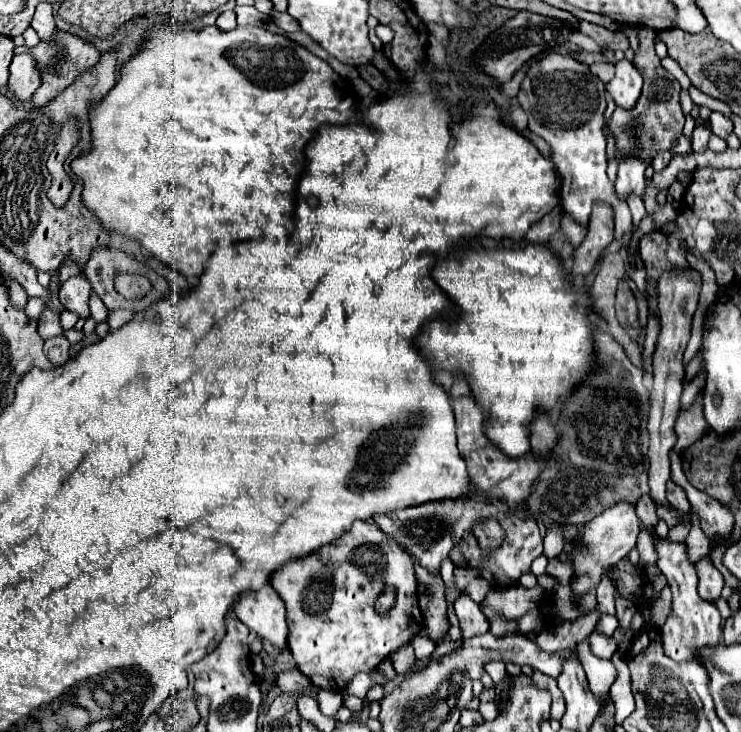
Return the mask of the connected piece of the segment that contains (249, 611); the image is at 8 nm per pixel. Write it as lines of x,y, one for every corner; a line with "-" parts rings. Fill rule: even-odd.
270,584
262,586
260,590
240,594
232,610
260,638
272,642
278,650
286,648
286,608

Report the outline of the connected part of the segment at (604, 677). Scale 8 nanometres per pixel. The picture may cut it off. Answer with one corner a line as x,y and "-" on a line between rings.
582,640
576,644
576,654
584,666
584,672
586,672
586,678
588,678
588,684
594,696
600,698
602,694
608,694
610,686
618,678
618,670
614,668
614,664
610,660
596,658
590,650
588,640

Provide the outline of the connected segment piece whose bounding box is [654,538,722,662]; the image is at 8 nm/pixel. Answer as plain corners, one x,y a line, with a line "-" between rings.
654,538
654,544
656,544
656,552
658,552
658,566
672,588
672,606
674,606
674,618
676,618
676,622
666,622
660,628
664,654
668,658
674,658
676,662
694,660
694,650
698,646
706,646
710,642
720,642
722,616
718,614
718,608
714,604
704,602
698,596
698,590
696,590
698,576
696,576
694,566
688,562
684,544
674,544
674,542
656,540
656,538

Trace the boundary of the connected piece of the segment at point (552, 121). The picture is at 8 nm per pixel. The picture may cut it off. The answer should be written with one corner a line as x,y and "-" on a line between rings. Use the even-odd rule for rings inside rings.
556,52
540,56
530,64
520,90
518,102
528,116
528,128
552,146
552,162
562,176
562,208
576,222
586,226
594,202
606,202
616,210
616,240
632,228
632,216
606,176
606,134
604,134
604,84
572,56

